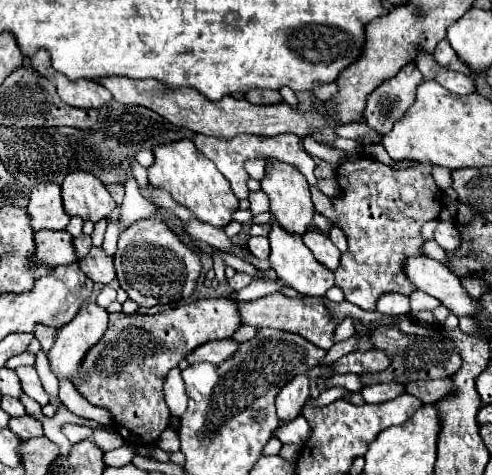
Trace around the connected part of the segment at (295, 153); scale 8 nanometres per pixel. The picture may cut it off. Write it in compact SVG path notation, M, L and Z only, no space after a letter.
M196 135L194 137L194 145L198 147L198 151L202 155L206 155L210 161L214 161L214 165L218 167L218 171L230 181L230 187L232 187L232 193L238 197L238 199L246 199L248 197L248 187L246 187L246 181L248 181L248 173L244 171L244 161L246 159L252 159L252 157L258 157L258 159L278 159L278 161L284 161L284 163L290 163L294 165L310 183L310 187L316 187L318 181L314 177L314 159L304 151L298 135L278 135L278 137L254 137L254 135L238 135L234 139L218 139L218 137L208 137L208 135Z

